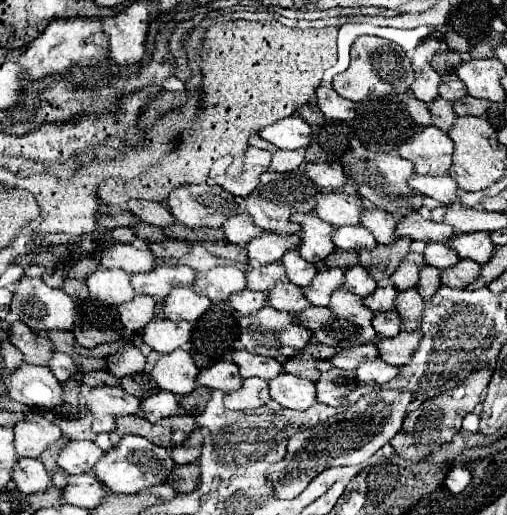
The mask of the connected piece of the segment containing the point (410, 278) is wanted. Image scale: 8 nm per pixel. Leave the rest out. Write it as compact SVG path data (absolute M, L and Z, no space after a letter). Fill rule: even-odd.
M410 252L400 268L392 274L392 282L398 290L408 290L408 288L416 288L418 286L418 280L420 280L420 270L426 266L426 260L422 254L416 254L416 252Z

